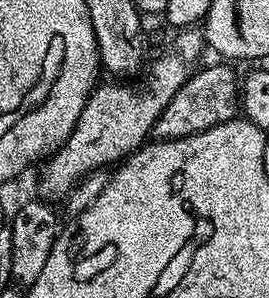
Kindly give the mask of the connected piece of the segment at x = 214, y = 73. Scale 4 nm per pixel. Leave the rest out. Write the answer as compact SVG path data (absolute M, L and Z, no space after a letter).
M224 62L218 63L222 64L216 64L206 68L201 67L194 71L189 80L174 94L174 98L170 100L170 104L166 106L152 129L151 135L157 141L179 140L180 137L188 137L194 133L202 133L204 130L211 129L212 126L226 124L228 121L237 117L240 110L240 98L236 93L236 82L234 86L234 72L231 69L233 67Z

